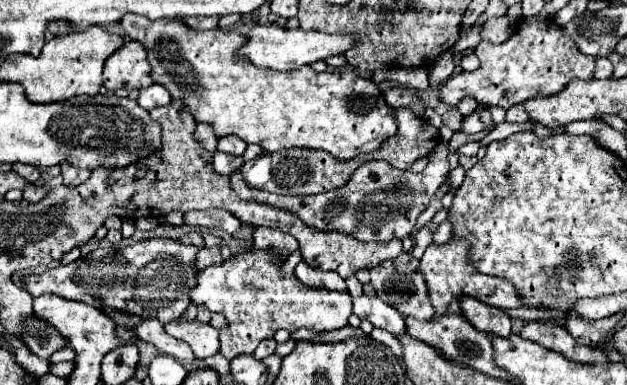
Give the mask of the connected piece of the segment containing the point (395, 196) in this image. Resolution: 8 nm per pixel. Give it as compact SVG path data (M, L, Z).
M440 139L428 159L430 159L430 163L422 173L400 171L400 169L394 169L386 161L366 161L352 173L352 177L346 185L342 185L334 191L326 191L320 195L308 195L308 197L274 195L274 193L268 193L262 189L252 189L246 185L246 181L242 179L238 169L230 175L230 185L238 197L286 209L286 211L298 215L306 225L310 225L314 229L342 231L342 233L354 235L360 241L390 241L390 239L402 239L404 235L410 235L414 231L418 215L428 207L430 199L434 197L438 187L444 183L444 179L450 171L448 143Z

